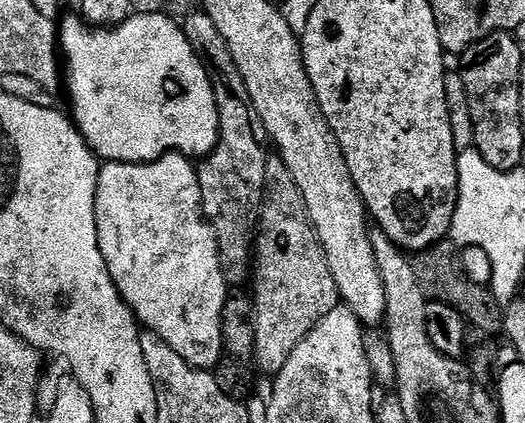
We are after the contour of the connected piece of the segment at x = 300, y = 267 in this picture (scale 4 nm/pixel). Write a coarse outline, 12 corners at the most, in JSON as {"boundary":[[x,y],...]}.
{"boundary":[[265,181],[255,363],[276,377],[339,306],[299,185]]}

